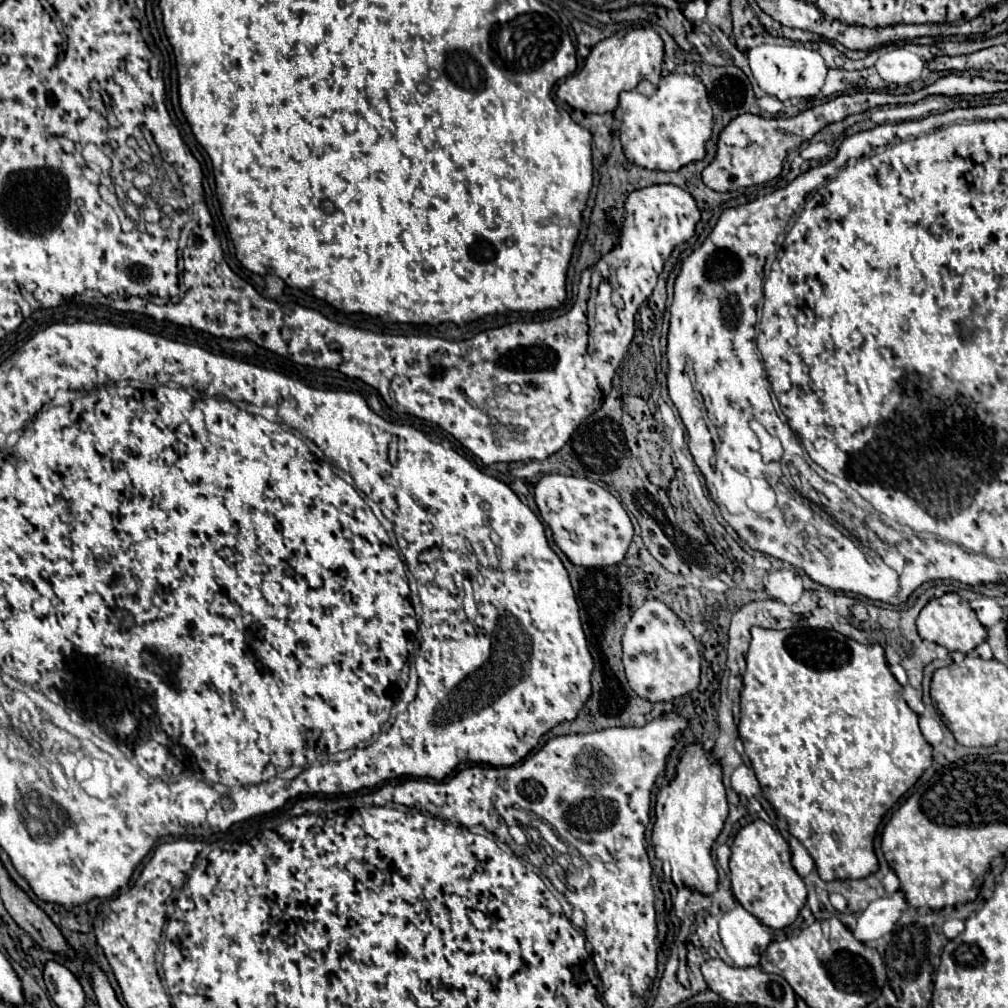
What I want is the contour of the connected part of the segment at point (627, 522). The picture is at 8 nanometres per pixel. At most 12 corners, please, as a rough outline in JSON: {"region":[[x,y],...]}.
{"region":[[543,475],[535,503],[583,567],[623,561],[633,525],[601,485]]}

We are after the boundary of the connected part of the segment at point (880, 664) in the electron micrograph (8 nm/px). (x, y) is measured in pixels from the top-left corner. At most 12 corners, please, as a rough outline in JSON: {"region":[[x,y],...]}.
{"region":[[751,629],[739,737],[821,879],[933,763],[881,645]]}

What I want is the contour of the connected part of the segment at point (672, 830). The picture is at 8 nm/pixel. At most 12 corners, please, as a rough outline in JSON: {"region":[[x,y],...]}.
{"region":[[689,745],[657,793],[665,879],[711,895],[727,819],[721,767]]}

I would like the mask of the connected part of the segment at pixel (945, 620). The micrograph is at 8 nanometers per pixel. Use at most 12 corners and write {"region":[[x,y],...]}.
{"region":[[957,593],[931,599],[917,617],[925,641],[965,655],[987,639]]}

